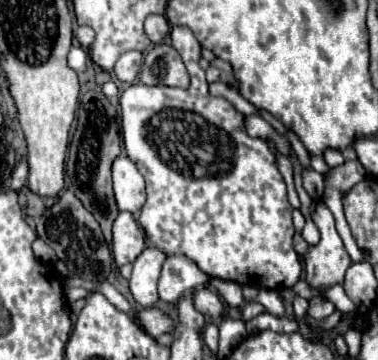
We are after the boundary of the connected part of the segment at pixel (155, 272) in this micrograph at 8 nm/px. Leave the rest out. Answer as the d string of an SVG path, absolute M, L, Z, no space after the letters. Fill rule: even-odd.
M147 247L133 263L133 275L129 279L129 289L137 305L153 307L159 301L157 279L167 255L157 247Z

